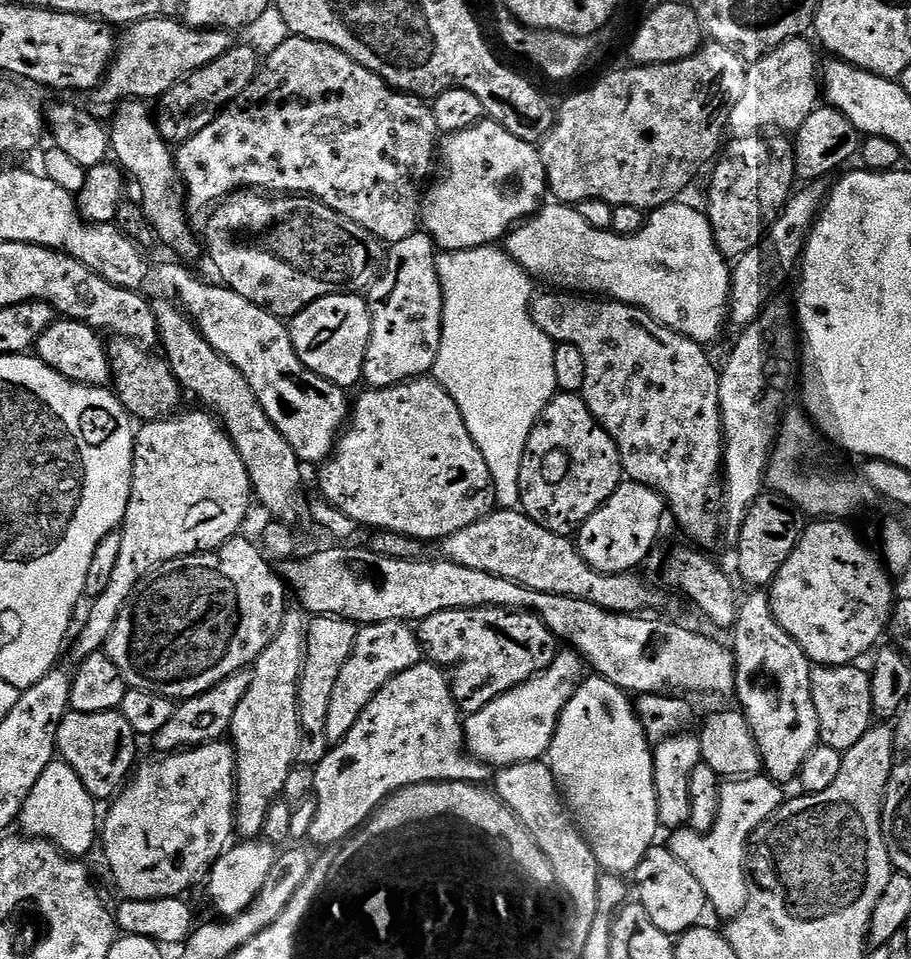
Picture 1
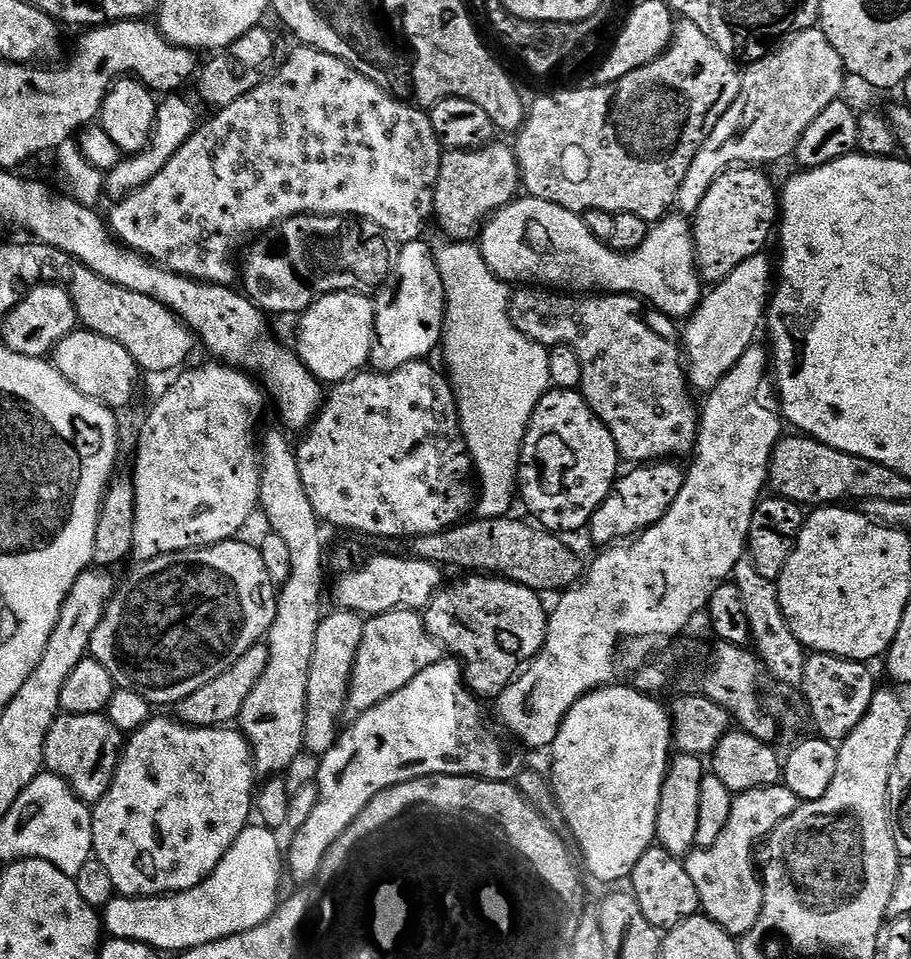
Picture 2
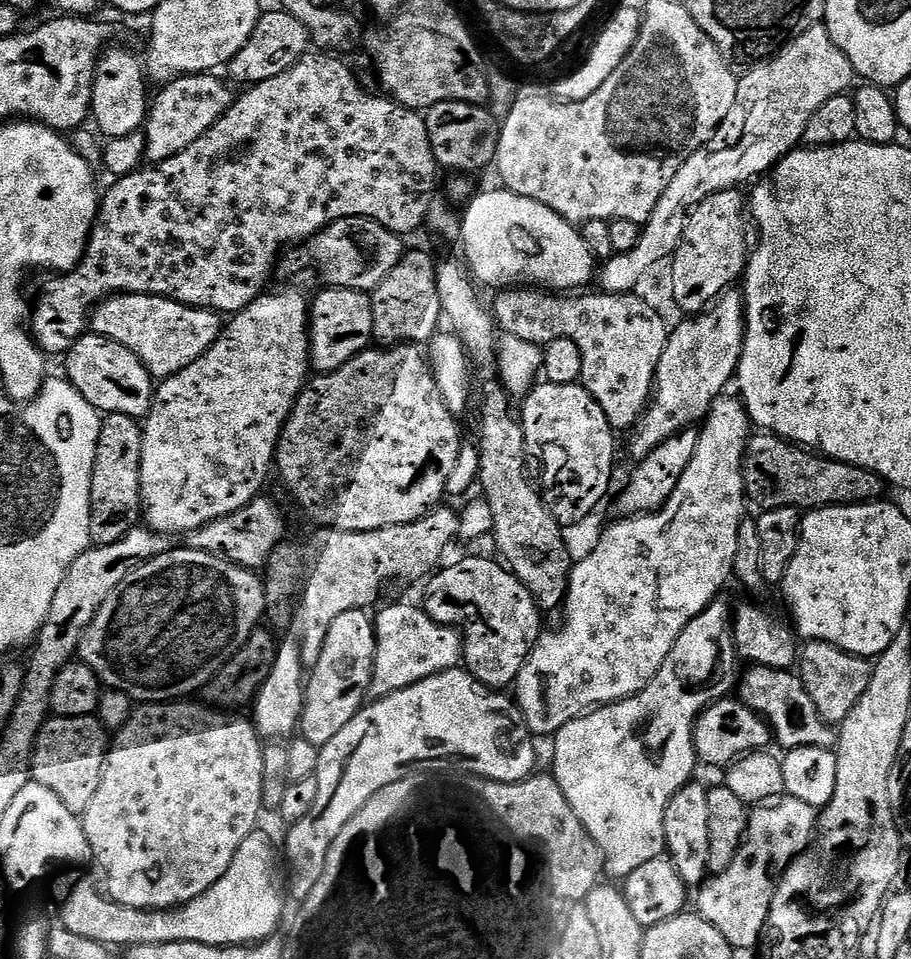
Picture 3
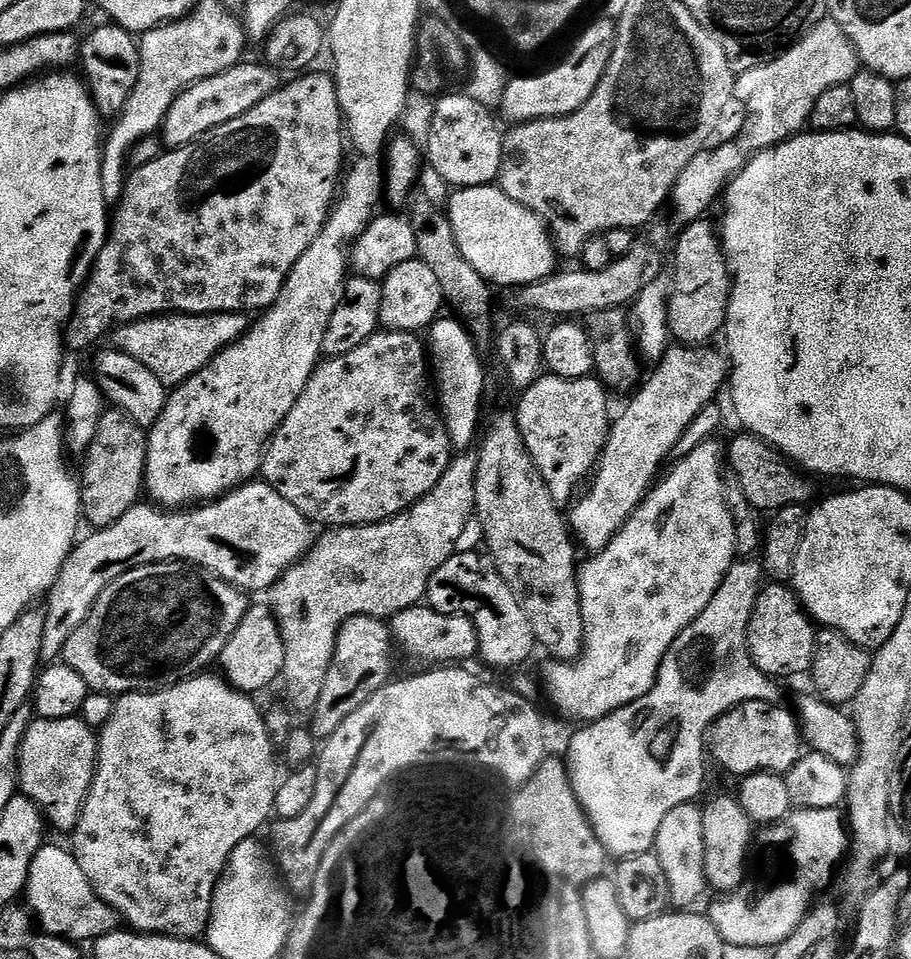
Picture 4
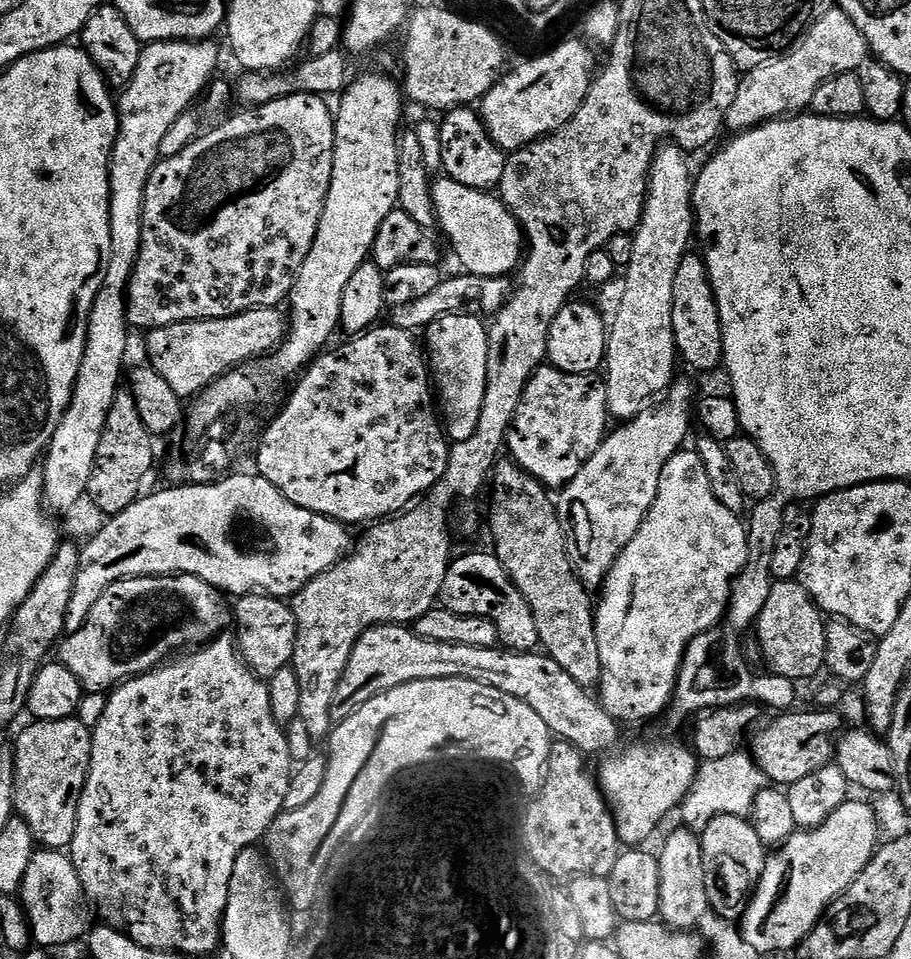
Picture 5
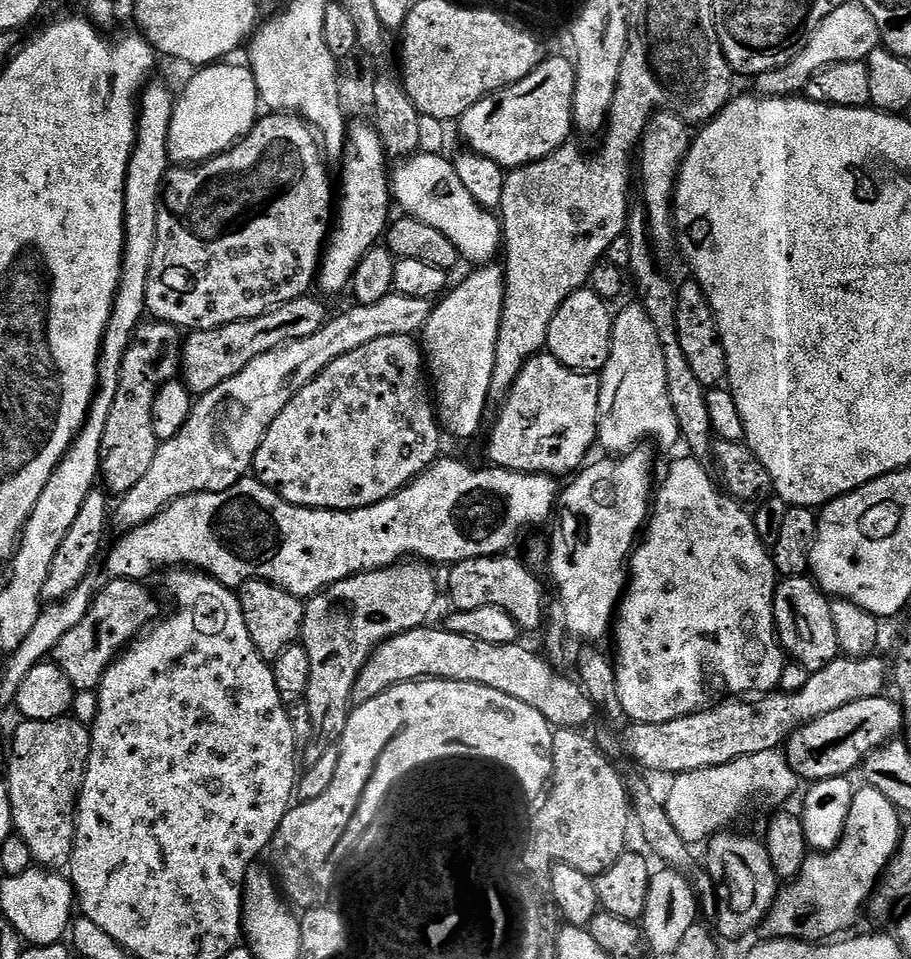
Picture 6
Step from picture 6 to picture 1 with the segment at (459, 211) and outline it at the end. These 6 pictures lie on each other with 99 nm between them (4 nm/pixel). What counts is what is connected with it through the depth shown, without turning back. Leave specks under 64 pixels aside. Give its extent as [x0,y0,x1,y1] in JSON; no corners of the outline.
[506,202,732,346]

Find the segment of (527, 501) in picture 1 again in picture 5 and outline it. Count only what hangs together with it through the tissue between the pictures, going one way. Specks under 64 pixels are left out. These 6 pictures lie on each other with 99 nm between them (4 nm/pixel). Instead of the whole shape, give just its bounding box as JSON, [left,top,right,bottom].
[506,366,609,490]

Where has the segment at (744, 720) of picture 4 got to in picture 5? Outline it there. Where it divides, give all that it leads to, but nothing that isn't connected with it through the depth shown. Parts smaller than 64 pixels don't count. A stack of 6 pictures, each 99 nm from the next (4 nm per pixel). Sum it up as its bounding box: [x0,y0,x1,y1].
[750,710,842,786]

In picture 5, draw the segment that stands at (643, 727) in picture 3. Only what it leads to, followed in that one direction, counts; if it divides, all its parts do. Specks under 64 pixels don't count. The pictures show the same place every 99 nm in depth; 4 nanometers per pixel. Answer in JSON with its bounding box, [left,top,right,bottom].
[598,494,797,846]

